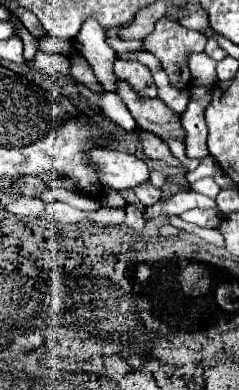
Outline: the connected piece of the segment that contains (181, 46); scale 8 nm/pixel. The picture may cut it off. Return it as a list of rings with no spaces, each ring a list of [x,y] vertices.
[[[161,18],[153,34],[143,40],[143,50],[155,54],[161,60],[171,86],[183,90],[193,82],[187,66],[187,56],[203,52],[205,44],[207,38],[201,32],[187,30],[169,18]]]

